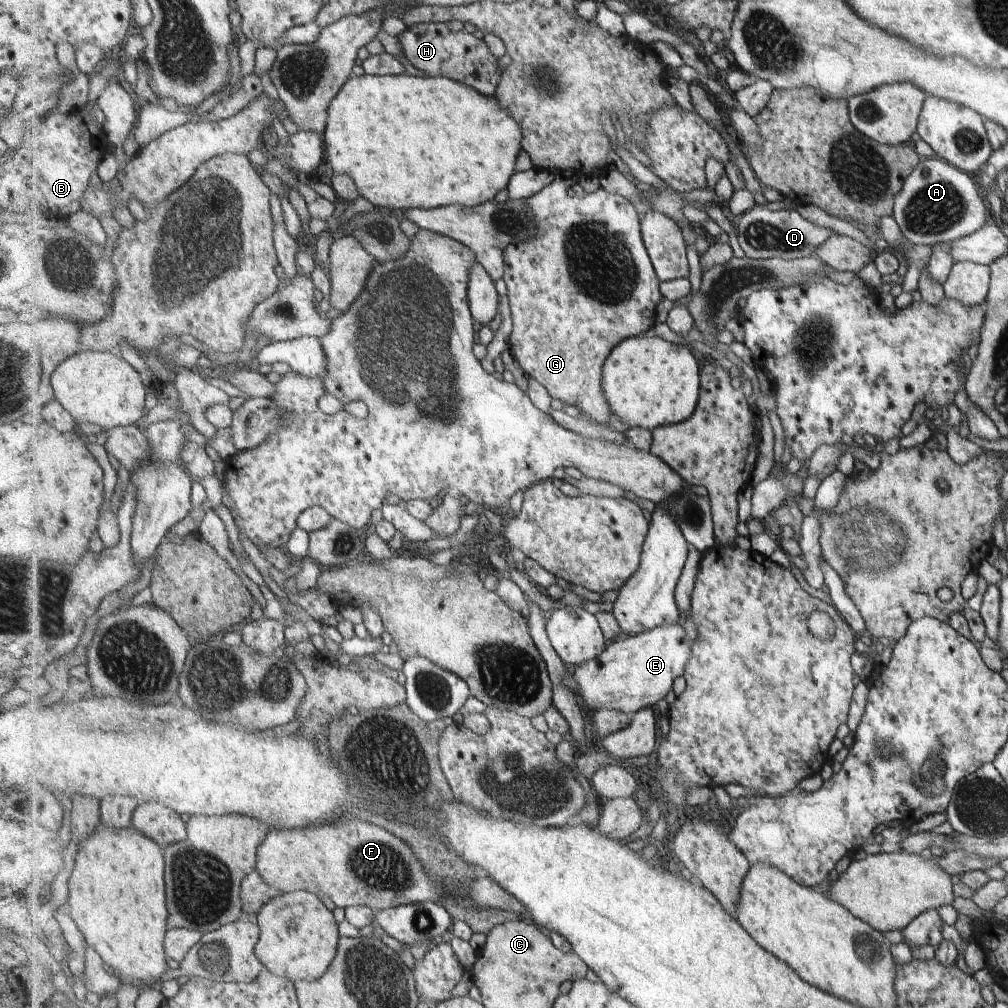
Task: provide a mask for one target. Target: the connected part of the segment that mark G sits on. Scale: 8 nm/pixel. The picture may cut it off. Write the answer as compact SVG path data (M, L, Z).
M567 169L565 172L556 174L556 179L547 188L528 198L528 207L534 214L534 221L538 226L538 234L523 243L509 245L504 252L506 271L503 279L508 284L510 310L514 320L514 328L507 333L510 338L508 340L509 346L511 350L514 350L514 354L526 376L533 376L541 384L544 384L553 398L563 400L567 405L575 406L581 413L597 423L605 424L611 418L611 414L614 413L603 384L605 361L619 343L623 343L628 338L637 337L639 334L645 335L647 330L653 328L653 325L657 322L655 310L657 310L657 306L659 306L659 302L663 300L664 296L660 289L660 277L656 273L656 268L644 243L640 221L641 214L636 209L636 205L627 200L627 198L611 194L602 188L599 188L594 193L586 194L583 198L578 198L576 195L571 197L569 190L578 183L578 179L579 175L577 173Z

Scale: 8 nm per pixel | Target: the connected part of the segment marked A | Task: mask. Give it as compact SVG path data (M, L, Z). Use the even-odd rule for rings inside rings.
M937 156L922 158L921 164L904 179L900 192L893 197L890 216L909 243L930 247L971 235L987 220L985 204L979 198L973 180Z

